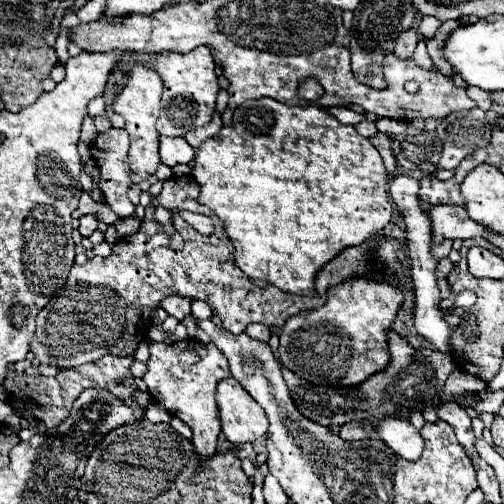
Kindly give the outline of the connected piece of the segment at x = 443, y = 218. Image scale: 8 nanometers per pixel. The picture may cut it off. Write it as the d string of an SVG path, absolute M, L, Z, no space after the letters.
M433 206L429 214L433 220L433 242L441 242L445 238L467 240L489 232L487 228L475 224L461 206Z

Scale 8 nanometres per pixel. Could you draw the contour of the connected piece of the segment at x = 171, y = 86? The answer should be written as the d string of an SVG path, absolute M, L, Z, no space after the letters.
M199 46L189 54L159 52L153 68L163 80L161 114L157 120L159 134L185 136L189 130L195 130L211 120L211 116L215 112L215 96L219 92L219 80L215 74L213 54L205 46Z

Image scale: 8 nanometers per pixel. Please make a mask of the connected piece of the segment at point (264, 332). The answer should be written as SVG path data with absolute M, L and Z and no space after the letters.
M249 324L245 334L255 338L255 340L259 340L259 342L267 342L271 338L271 330L265 324Z

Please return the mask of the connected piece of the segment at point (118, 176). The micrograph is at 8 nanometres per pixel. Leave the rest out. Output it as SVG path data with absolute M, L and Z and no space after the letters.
M111 128L95 138L91 144L93 160L99 166L101 182L99 188L107 200L107 206L119 216L131 216L135 206L127 198L127 190L131 186L131 170L127 162L129 136L125 130Z

